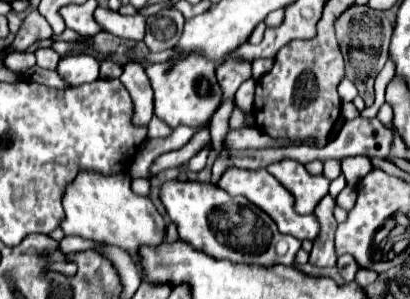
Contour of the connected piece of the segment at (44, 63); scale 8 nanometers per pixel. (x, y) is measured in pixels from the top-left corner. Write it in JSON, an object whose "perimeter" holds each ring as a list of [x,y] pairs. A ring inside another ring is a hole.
{"perimeter":[[[40,48],[34,52],[36,54],[36,60],[38,60],[38,66],[40,68],[46,68],[46,70],[56,70],[56,64],[60,60],[58,52],[54,48]]]}

